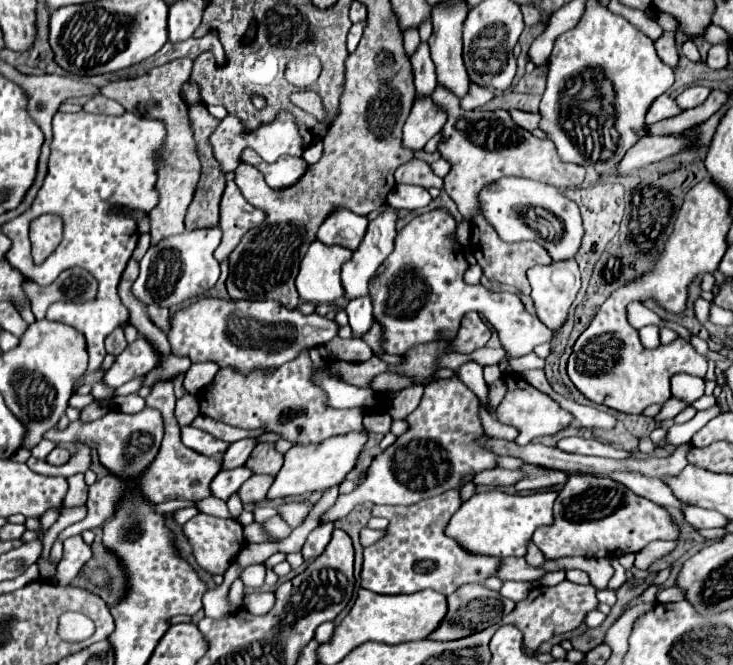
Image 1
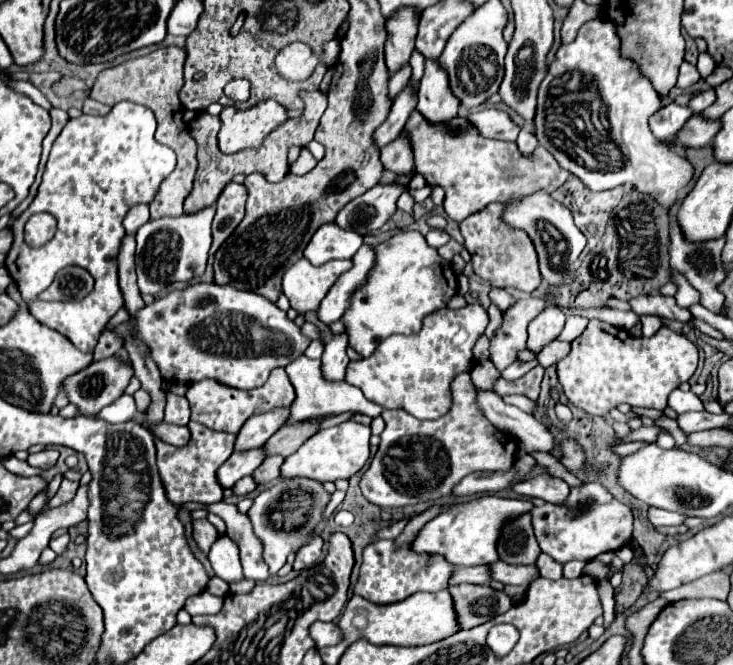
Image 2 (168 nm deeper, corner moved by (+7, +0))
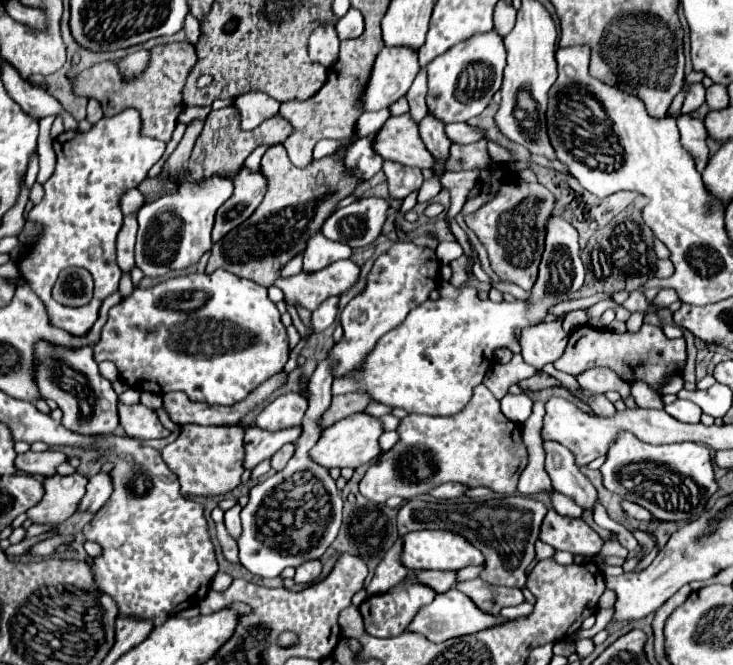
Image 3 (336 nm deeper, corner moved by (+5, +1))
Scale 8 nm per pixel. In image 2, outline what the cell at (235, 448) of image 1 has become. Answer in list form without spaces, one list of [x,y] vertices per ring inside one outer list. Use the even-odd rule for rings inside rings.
[[[274,408],[270,412],[252,416],[238,432],[236,448],[260,448],[262,444],[268,442],[272,434],[276,434],[286,424],[288,418],[290,418],[288,408]]]

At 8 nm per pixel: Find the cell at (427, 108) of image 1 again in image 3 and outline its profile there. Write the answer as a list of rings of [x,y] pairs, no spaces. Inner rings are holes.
[[[384,161],[382,171],[388,177],[388,187],[390,187],[390,195],[394,199],[404,199],[410,191],[420,189],[422,185],[422,171],[418,167],[402,167],[400,163],[390,163]]]

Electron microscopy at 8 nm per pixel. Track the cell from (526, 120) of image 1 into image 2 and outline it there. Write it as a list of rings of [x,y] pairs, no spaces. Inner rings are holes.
[[[480,110],[480,112],[468,112],[466,120],[476,128],[476,132],[484,138],[496,138],[514,142],[518,138],[520,128],[504,114],[502,110]]]

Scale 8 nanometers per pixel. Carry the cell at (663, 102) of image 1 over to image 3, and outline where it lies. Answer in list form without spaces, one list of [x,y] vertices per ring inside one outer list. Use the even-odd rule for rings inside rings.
[[[678,115],[678,129],[680,129],[680,143],[682,147],[694,157],[696,161],[696,169],[704,171],[706,163],[708,163],[708,145],[706,145],[706,129],[704,123],[696,117],[690,115]]]

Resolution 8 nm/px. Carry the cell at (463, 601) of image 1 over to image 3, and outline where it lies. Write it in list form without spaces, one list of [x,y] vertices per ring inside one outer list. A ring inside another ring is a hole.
[[[482,579],[460,581],[456,585],[456,589],[462,591],[464,595],[468,595],[474,601],[474,605],[478,605],[482,611],[488,611],[490,615],[500,615],[502,607],[518,605],[524,601],[524,595],[520,589],[490,585]]]

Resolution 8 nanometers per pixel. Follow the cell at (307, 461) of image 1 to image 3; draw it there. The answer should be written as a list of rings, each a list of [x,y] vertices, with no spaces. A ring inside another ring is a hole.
[[[356,413],[356,415],[344,417],[342,421],[334,423],[326,431],[322,431],[318,443],[310,449],[310,459],[314,459],[314,463],[318,463],[326,469],[334,469],[334,467],[356,469],[380,453],[380,445],[378,445],[380,435],[382,435],[382,423],[376,417],[370,417],[366,413]]]

